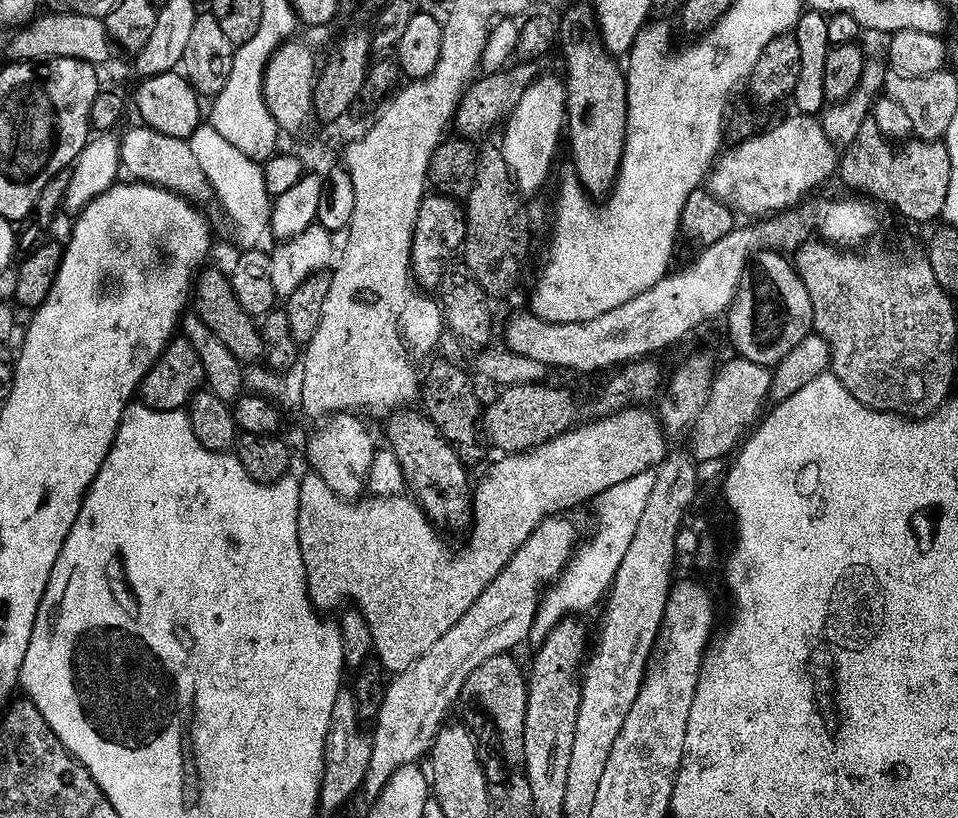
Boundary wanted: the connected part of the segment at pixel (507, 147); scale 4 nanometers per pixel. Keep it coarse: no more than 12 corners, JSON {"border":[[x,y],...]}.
{"border":[[544,75],[503,129],[512,183],[547,186],[566,136],[568,89]]}

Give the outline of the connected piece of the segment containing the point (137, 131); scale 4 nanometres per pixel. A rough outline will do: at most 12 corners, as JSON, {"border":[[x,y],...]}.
{"border":[[132,128],[120,162],[133,181],[213,195],[189,141]]}

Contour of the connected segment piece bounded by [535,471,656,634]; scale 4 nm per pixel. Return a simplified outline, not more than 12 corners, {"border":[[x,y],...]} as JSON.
{"border":[[655,471],[598,497],[600,525],[547,589],[535,631],[607,597]]}

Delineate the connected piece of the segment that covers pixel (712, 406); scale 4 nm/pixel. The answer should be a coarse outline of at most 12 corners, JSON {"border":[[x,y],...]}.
{"border":[[739,358],[715,373],[690,433],[697,461],[733,455],[765,411],[773,373]]}

